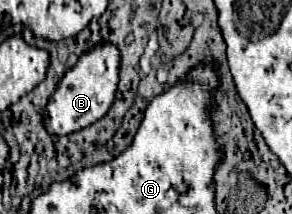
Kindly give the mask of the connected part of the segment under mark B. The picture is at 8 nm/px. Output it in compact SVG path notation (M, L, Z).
M97 44L79 56L77 64L65 74L57 92L51 96L45 108L45 128L49 134L71 134L91 126L103 118L111 108L119 84L119 48L115 44Z

